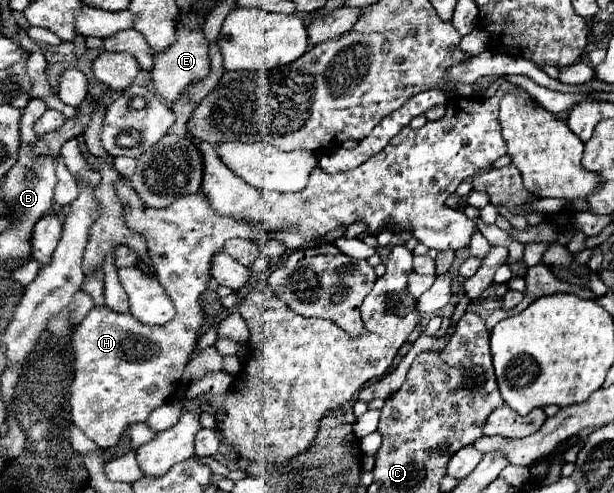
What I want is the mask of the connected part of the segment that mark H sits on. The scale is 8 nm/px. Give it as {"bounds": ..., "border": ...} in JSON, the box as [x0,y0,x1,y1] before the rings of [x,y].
{"bounds":[69,177,271,449],"border":[[[119,177],[115,181],[115,193],[123,201],[123,215],[125,215],[123,221],[127,223],[127,227],[131,227],[131,231],[139,233],[147,241],[155,275],[173,301],[176,313],[171,323],[161,325],[161,327],[151,327],[151,325],[139,323],[135,317],[113,313],[107,307],[93,307],[75,329],[71,337],[73,353],[75,353],[75,377],[71,383],[71,399],[69,399],[71,419],[101,449],[113,447],[119,441],[121,433],[131,423],[143,423],[155,407],[169,401],[171,395],[181,387],[181,373],[187,365],[189,355],[193,353],[199,341],[199,331],[205,323],[201,295],[207,291],[207,283],[211,279],[211,263],[213,263],[215,253],[219,253],[225,241],[231,237],[265,245],[271,233],[271,229],[263,225],[255,225],[251,221],[239,221],[235,217],[223,217],[215,213],[203,191],[193,193],[189,197],[179,197],[175,203],[163,209],[147,207],[141,201],[141,197],[135,193],[135,189],[131,187],[131,181],[125,177]]]}

